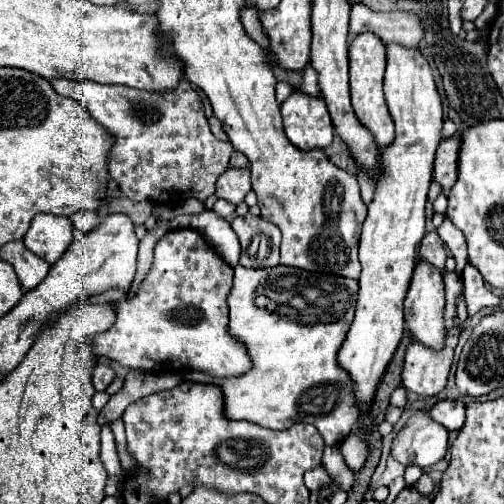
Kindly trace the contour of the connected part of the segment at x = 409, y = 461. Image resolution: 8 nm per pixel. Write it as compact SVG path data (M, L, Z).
M415 411L405 427L397 433L397 437L393 439L393 445L391 445L391 455L403 463L403 465L419 465L419 467L429 467L429 465L435 465L439 463L445 453L447 453L447 429L443 425L439 425L437 421L433 421L429 417L427 411Z

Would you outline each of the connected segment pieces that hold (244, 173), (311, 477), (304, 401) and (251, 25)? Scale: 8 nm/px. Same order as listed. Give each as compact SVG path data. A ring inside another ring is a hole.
M229 167L219 179L217 179L217 191L215 195L219 199L225 199L229 203L241 203L245 195L251 191L251 177L249 169L233 169Z
M317 465L315 469L309 469L309 471L305 473L305 485L307 485L311 491L319 491L319 489L331 485L331 477L329 477L329 473L325 471L323 465Z
M243 265L235 267L233 287L227 297L229 301L229 335L243 343L251 359L251 369L235 377L213 377L203 371L185 371L185 381L215 385L223 393L225 417L229 421L251 421L261 427L281 429L283 421L303 421L319 429L325 445L341 443L357 423L357 409L353 403L353 385L343 369L337 369L337 349L349 331L353 321L353 309L357 301L357 281L337 275L305 273L303 269L277 265L273 269L247 269ZM263 287L287 287L287 315L269 311L267 307L257 307L257 289Z
M245 5L245 7L241 9L241 23L243 23L247 35L249 35L257 45L261 45L261 47L265 49L265 47L269 45L269 41L267 41L267 37L263 35L263 29L261 29L261 23L259 23L257 15L259 15L257 9L253 9L251 5Z

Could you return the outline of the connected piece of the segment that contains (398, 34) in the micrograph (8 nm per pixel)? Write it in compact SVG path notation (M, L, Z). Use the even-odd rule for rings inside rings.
M351 5L351 23L349 23L351 33L375 33L381 41L401 41L401 45L419 45L423 39L423 23L415 13L409 11L389 11L389 13L379 13L365 9L365 5Z

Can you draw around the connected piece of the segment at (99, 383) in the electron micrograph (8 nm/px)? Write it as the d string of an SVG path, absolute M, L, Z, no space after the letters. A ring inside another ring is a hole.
M97 363L91 371L91 381L93 381L93 387L95 391L105 391L107 385L115 379L115 371L109 367L109 365L101 365Z

